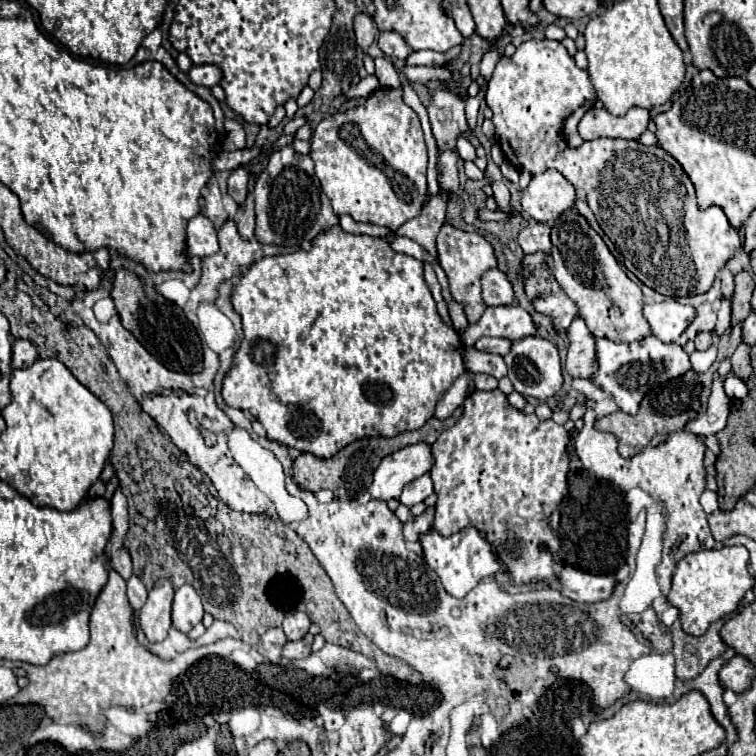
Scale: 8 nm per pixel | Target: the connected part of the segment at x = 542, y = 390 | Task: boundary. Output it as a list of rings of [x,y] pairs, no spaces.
[[[530,335],[530,337],[514,341],[512,349],[504,355],[504,363],[508,365],[508,377],[514,385],[514,389],[526,397],[544,401],[544,399],[556,395],[556,391],[562,385],[562,369],[560,369],[558,349],[552,341],[548,341],[544,337]]]

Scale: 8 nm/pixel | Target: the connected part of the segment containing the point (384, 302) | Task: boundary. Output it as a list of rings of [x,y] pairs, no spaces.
[[[332,225],[330,229],[318,233],[312,239],[310,251],[296,251],[286,255],[274,255],[274,257],[262,257],[260,261],[252,263],[238,279],[238,283],[232,289],[230,295],[234,311],[242,317],[242,331],[244,339],[240,341],[232,365],[226,371],[222,379],[222,397],[226,405],[238,407],[244,411],[250,411],[266,429],[266,437],[270,441],[284,443],[288,447],[296,447],[300,451],[308,451],[316,457],[332,457],[336,451],[340,451],[344,445],[362,439],[362,437],[394,437],[404,431],[420,429],[430,417],[434,417],[434,405],[440,399],[440,395],[454,383],[456,377],[464,373],[462,352],[460,349],[460,337],[454,329],[442,323],[436,301],[424,281],[422,261],[394,253],[384,239],[374,239],[366,235],[350,235],[344,233],[340,225]]]

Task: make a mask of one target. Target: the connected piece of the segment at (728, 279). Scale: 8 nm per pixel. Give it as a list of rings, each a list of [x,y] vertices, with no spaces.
[[[724,267],[720,271],[720,279],[722,279],[722,295],[732,295],[734,293],[734,275],[728,271],[728,267]]]

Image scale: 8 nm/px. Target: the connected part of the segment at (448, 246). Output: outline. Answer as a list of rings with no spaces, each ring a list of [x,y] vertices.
[[[448,223],[442,225],[436,245],[438,245],[438,259],[442,261],[442,269],[448,277],[452,297],[464,305],[468,323],[476,323],[476,319],[480,319],[480,315],[486,309],[486,305],[482,303],[482,297],[480,297],[480,277],[484,271],[496,267],[496,257],[494,257],[492,245],[482,235],[460,231]]]

